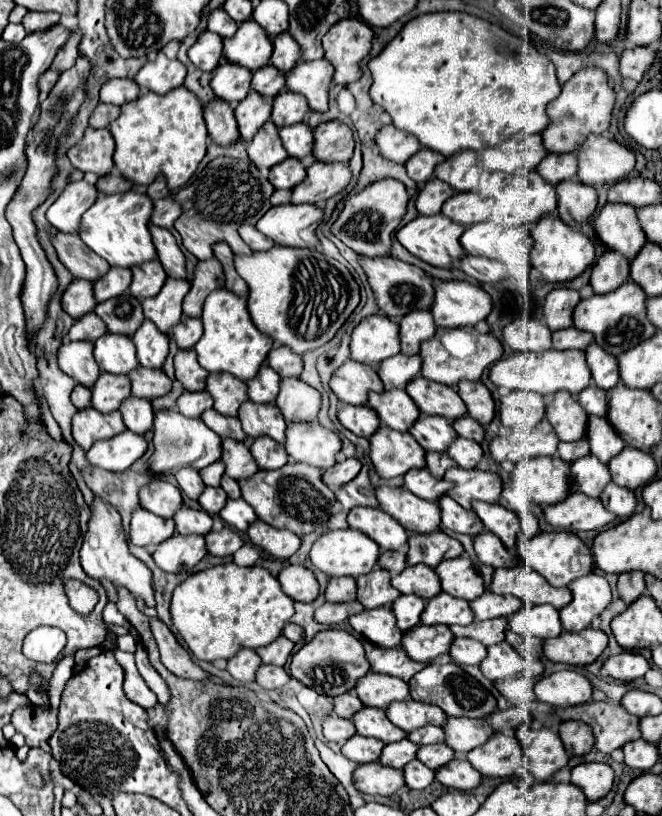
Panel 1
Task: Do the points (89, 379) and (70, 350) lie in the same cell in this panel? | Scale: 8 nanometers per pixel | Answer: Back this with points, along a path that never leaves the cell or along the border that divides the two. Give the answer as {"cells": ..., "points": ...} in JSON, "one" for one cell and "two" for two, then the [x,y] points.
{"cells":"one","points":[[86,377]]}

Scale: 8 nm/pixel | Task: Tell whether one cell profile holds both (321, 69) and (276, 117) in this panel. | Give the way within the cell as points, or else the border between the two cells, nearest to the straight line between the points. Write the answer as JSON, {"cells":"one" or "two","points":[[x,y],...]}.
{"cells":"two","points":[[285,89],[293,91],[293,93],[300,93],[302,96],[305,96],[305,99],[307,99],[307,103],[309,104],[310,109]]}

